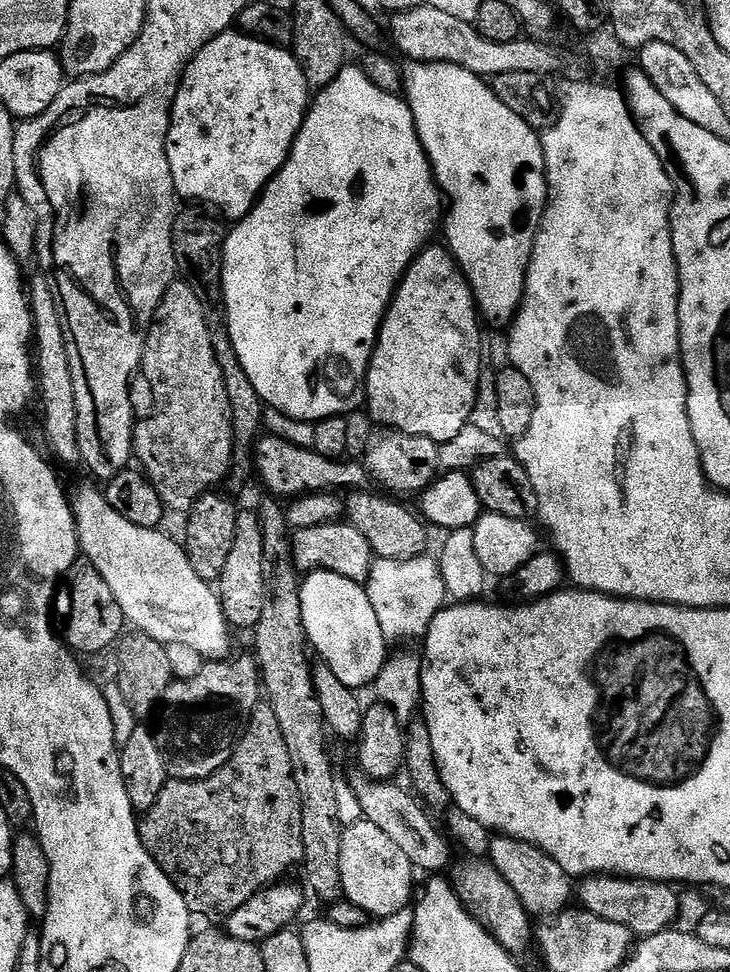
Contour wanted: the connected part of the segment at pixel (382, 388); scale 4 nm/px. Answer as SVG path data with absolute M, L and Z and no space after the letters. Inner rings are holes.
M425 247L415 256L380 324L380 334L372 350L372 361L368 363L366 412L373 425L393 428L411 436L430 438L441 445L458 438L459 432L473 419L472 411L480 396L482 324L478 319L472 288L460 265L447 247L432 247Z

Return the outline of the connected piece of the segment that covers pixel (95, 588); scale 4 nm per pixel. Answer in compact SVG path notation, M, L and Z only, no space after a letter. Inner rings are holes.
M83 556L77 557L64 579L65 587L68 586L68 598L70 600L70 612L66 622L65 644L73 652L83 654L96 654L112 647L123 635L126 621L121 607L117 605L110 588L102 581L102 576L94 570L89 559Z

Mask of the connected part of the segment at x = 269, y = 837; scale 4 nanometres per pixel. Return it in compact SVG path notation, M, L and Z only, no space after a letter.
M257 704L246 724L236 751L213 776L205 780L169 779L162 794L158 794L158 802L154 802L139 821L146 850L174 882L182 898L186 898L186 906L196 918L232 916L234 910L246 906L254 894L269 884L283 881L287 877L284 875L304 858L306 805L300 800L290 750L286 750L286 738L282 738L272 705Z

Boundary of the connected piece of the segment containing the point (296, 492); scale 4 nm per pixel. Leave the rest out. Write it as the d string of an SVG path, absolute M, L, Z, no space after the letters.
M270 434L257 441L254 464L257 474L259 472L265 486L271 491L269 493L278 498L295 498L314 492L341 490L340 488L364 490L369 487L370 477L361 463L352 460L336 462L318 453L313 449L295 447Z

